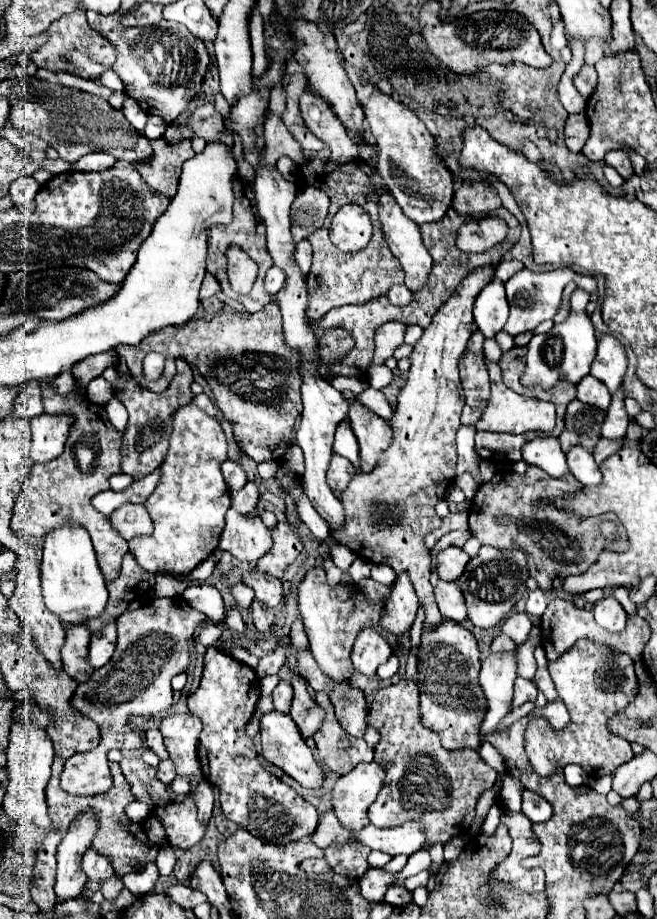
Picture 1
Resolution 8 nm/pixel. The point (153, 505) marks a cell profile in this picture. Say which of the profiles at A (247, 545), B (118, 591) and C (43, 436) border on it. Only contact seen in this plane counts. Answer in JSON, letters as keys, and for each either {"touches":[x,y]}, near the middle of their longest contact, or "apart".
{"A":{"touches":[224,527]},"B":{"touches":[139,564]},"C":"apart"}

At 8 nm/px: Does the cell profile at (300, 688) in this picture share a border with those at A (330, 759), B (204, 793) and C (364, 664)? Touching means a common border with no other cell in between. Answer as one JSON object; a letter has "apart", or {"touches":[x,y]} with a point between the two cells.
{"A":{"touches":[319,707]},"B":"apart","C":"apart"}

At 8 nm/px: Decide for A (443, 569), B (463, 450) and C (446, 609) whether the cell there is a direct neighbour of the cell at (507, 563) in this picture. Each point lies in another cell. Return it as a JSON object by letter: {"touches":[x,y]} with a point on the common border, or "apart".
{"A":{"touches":[464,569]},"B":"apart","C":{"touches":[464,598]}}

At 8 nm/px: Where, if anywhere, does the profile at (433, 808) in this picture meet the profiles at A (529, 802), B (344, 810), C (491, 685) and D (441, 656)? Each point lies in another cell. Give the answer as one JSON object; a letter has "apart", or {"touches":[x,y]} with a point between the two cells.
{"A":"apart","B":{"touches":[380,789]},"C":"apart","D":{"touches":[434,730]}}

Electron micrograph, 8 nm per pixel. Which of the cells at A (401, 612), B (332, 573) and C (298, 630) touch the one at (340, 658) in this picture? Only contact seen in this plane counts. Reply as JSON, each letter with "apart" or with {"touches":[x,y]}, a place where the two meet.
{"A":{"touches":[383,626]},"B":{"touches":[326,576]},"C":{"touches":[306,632]}}

